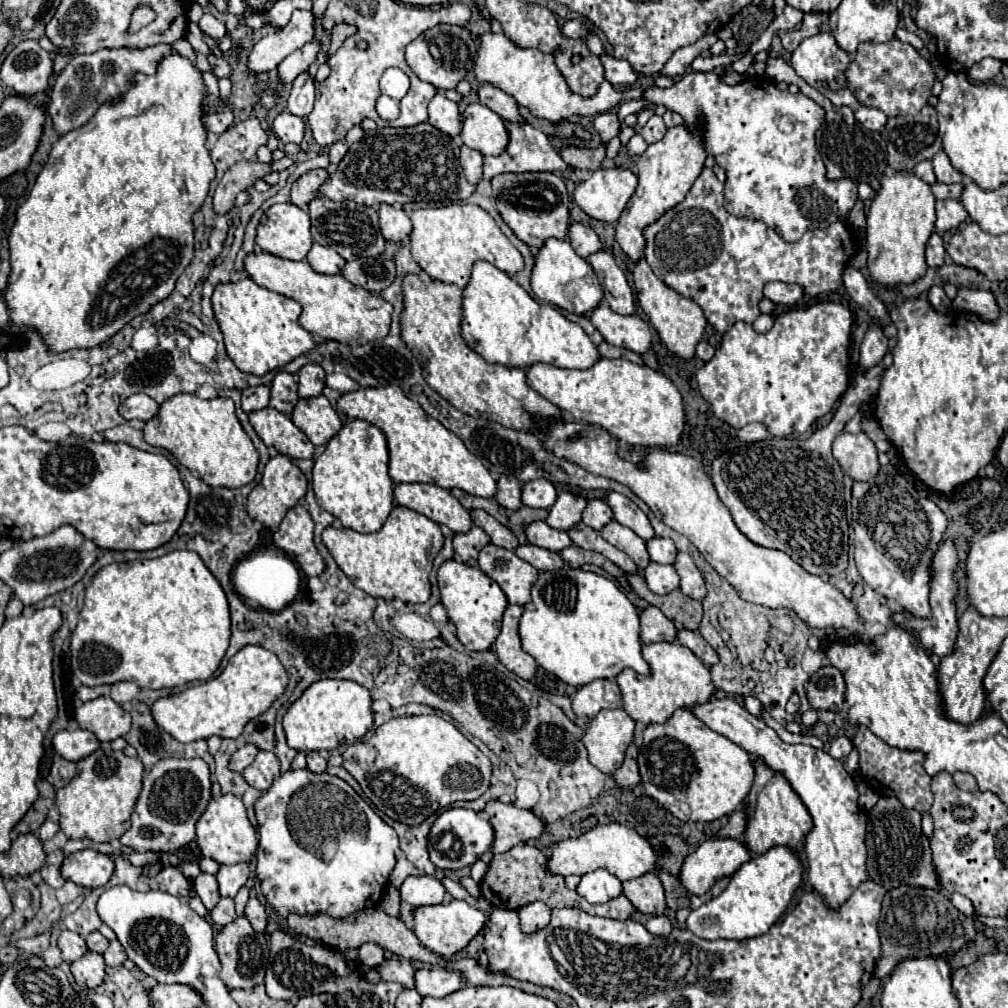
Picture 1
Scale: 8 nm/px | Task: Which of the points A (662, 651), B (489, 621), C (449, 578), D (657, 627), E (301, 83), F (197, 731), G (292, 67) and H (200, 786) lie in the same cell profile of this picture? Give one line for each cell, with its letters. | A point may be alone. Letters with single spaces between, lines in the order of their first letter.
A
B C
D
E
F
G
H

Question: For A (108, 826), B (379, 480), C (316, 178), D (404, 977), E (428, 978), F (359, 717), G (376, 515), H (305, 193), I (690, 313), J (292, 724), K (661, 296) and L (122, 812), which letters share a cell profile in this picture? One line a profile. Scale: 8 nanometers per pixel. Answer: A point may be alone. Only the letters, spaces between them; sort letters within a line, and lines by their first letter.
A L
B G
C H
D
E
F J
I K

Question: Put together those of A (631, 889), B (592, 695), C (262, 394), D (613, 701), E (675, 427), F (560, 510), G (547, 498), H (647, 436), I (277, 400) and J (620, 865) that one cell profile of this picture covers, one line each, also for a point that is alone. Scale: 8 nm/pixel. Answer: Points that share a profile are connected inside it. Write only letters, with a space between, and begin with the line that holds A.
A
B D
C
E H
F
G
I
J

